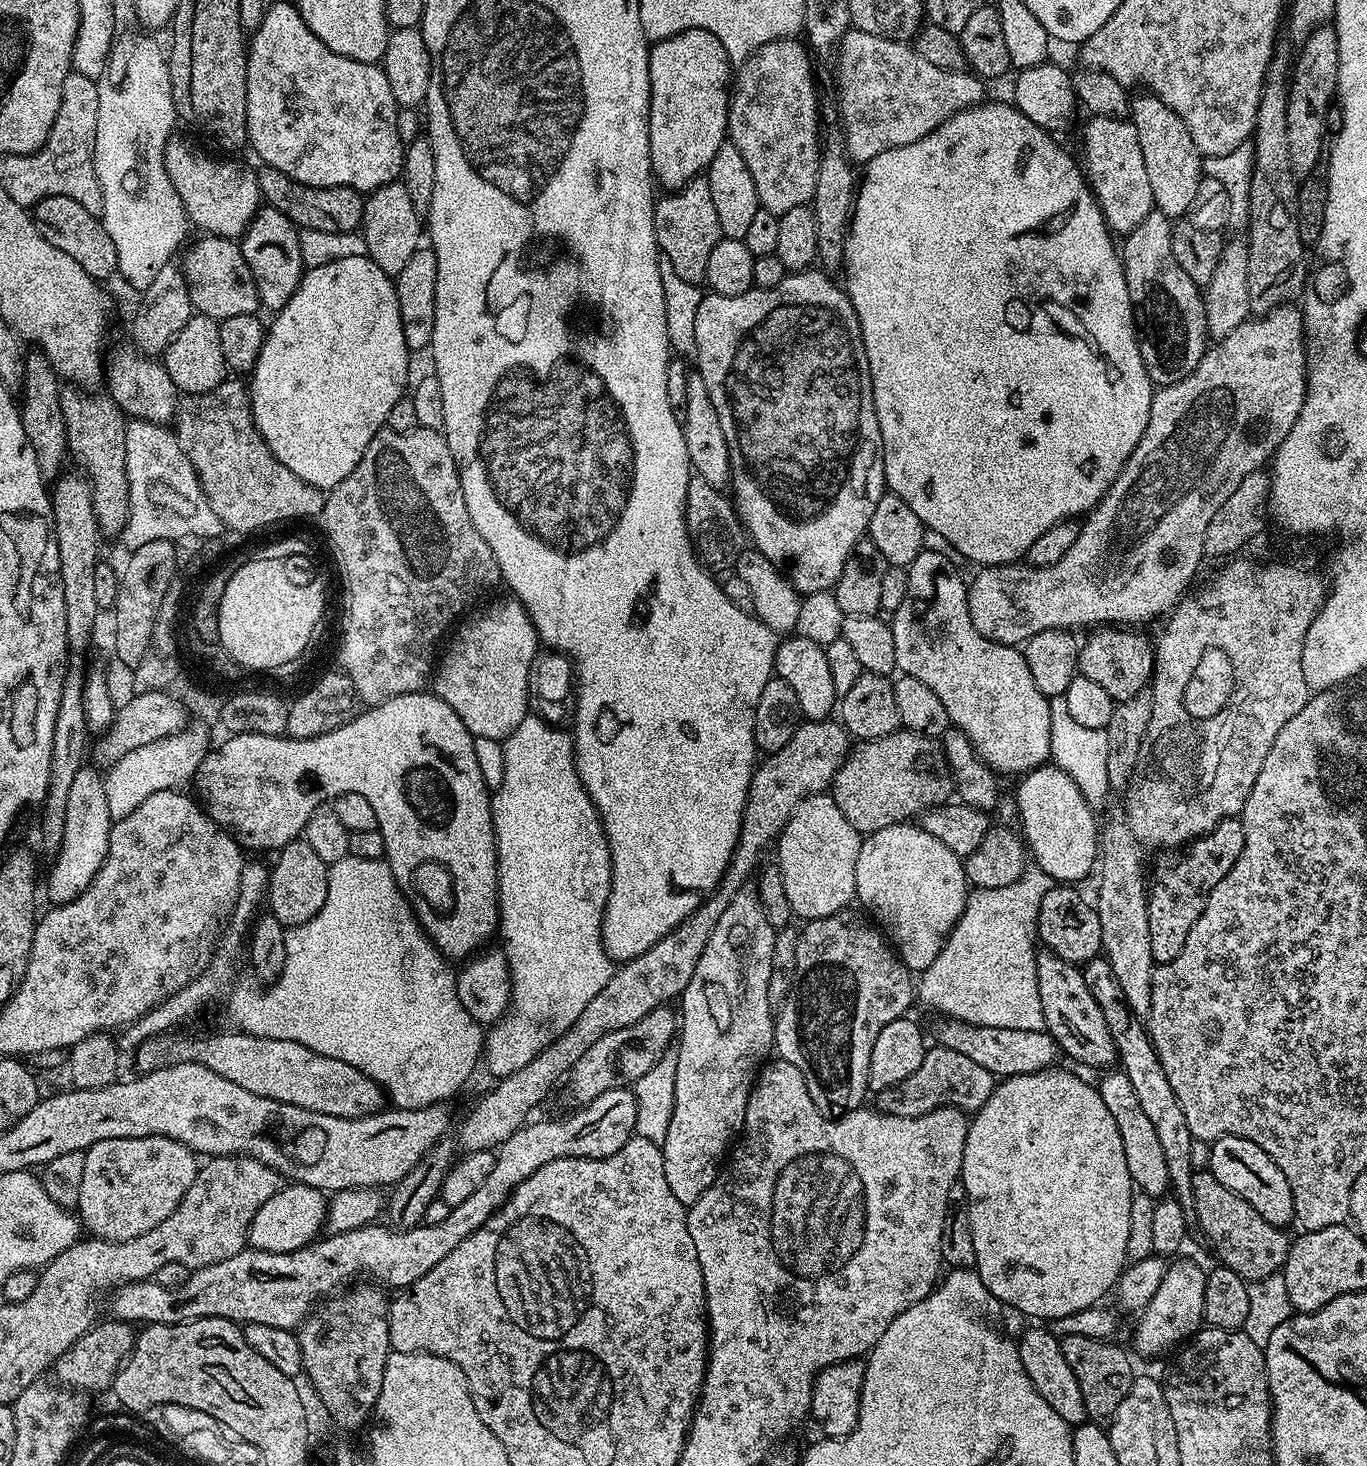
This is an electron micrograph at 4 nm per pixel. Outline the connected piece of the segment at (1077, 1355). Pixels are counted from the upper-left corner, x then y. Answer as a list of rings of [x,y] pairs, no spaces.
[[[1066,1336],[1060,1341],[1062,1354],[1078,1378],[1078,1387],[1082,1390],[1082,1402],[1086,1402],[1086,1414],[1092,1422],[1111,1421],[1118,1410],[1118,1402],[1126,1398],[1134,1379],[1132,1360],[1115,1342],[1084,1336]]]

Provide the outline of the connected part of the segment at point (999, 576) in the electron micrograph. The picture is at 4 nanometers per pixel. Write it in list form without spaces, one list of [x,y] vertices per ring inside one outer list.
[[[1295,303],[1283,304],[1270,310],[1265,316],[1242,321],[1238,330],[1230,330],[1226,338],[1213,343],[1205,351],[1196,369],[1186,378],[1182,378],[1182,382],[1166,384],[1153,391],[1150,418],[1146,422],[1146,430],[1142,438],[1138,438],[1138,446],[1134,446],[1130,458],[1122,466],[1118,478],[1112,483],[1108,493],[1101,498],[1091,512],[1083,517],[1080,533],[1074,546],[1070,546],[1070,550],[1066,550],[1066,554],[1058,562],[1045,568],[1033,568],[1024,562],[994,564],[981,567],[977,571],[980,573],[973,580],[971,578],[967,585],[968,606],[970,618],[973,619],[978,633],[996,643],[1020,646],[1034,634],[1051,628],[1077,630],[1076,628],[1084,628],[1087,624],[1096,624],[1092,626],[1140,626],[1136,624],[1148,624],[1151,620],[1158,619],[1159,616],[1167,617],[1172,609],[1185,599],[1186,593],[1193,587],[1191,586],[1192,579],[1195,578],[1196,571],[1200,568],[1200,560],[1205,559],[1203,543],[1206,542],[1206,530],[1210,526],[1211,518],[1221,509],[1222,502],[1226,502],[1226,498],[1234,494],[1234,489],[1242,483],[1242,478],[1246,478],[1246,474],[1261,471],[1275,456],[1282,438],[1290,434],[1290,426],[1294,426],[1298,414],[1302,414],[1302,402],[1306,398],[1307,389],[1308,358],[1304,339],[1303,311]]]

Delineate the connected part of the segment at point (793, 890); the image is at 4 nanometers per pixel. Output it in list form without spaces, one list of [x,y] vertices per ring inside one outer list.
[[[831,794],[806,798],[792,811],[786,826],[779,834],[774,860],[780,865],[782,886],[790,901],[793,917],[800,919],[801,916],[801,921],[804,922],[826,918],[835,912],[845,911],[851,905],[848,903],[856,900],[856,867],[861,843],[862,834],[857,828],[850,826],[850,822],[846,822],[846,814],[838,810]]]

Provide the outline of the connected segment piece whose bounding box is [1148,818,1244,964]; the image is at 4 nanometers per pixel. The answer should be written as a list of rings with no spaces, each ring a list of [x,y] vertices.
[[[1236,818],[1223,820],[1211,834],[1193,840],[1191,844],[1187,845],[1186,850],[1177,855],[1181,856],[1173,864],[1166,865],[1157,874],[1153,884],[1151,881],[1148,894],[1148,917],[1150,918],[1150,950],[1156,964],[1174,962],[1174,958],[1178,958],[1178,954],[1182,954],[1182,946],[1186,946],[1186,934],[1190,934],[1194,922],[1198,922],[1198,918],[1206,906],[1206,898],[1210,894],[1210,890],[1214,890],[1214,886],[1218,886],[1218,882],[1222,882],[1222,878],[1226,878],[1226,874],[1230,874],[1230,866],[1234,866],[1234,862],[1238,862],[1238,854],[1242,854],[1243,845],[1243,823]]]

